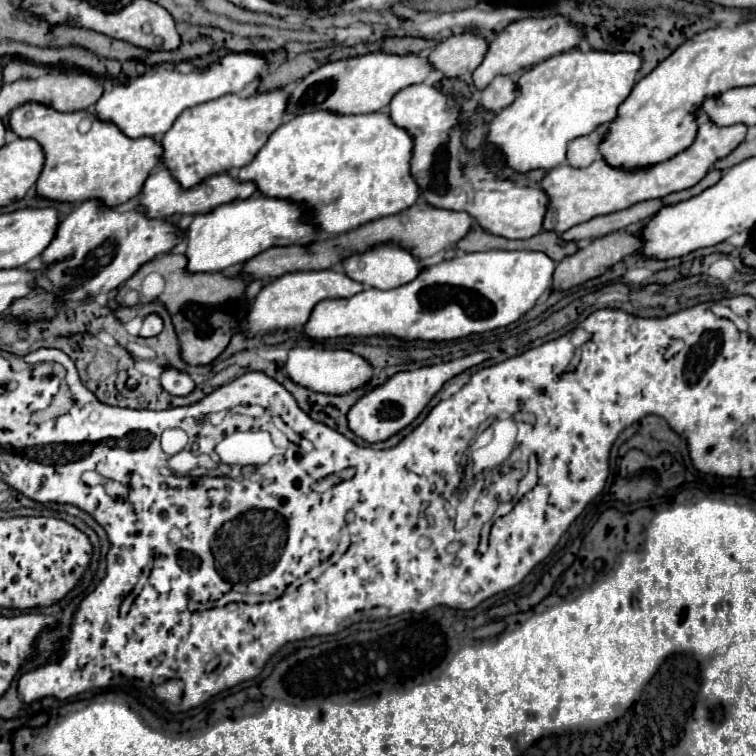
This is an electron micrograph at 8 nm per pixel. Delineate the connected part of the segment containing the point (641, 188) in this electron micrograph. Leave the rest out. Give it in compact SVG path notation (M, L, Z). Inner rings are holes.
M700 114L698 124L700 124L700 134L696 134L696 140L690 148L650 168L638 168L638 170L626 172L626 170L612 168L602 158L598 158L588 168L572 168L570 164L560 164L548 170L548 174L538 182L538 186L544 188L544 192L548 192L548 200L550 200L548 212L544 214L542 230L562 234L576 224L592 220L594 216L612 214L612 212L630 208L632 204L638 204L644 200L664 198L672 192L686 190L698 184L716 160L728 156L744 140L746 130L748 130L744 124L718 128L704 114ZM550 204L552 204L552 214L550 214Z

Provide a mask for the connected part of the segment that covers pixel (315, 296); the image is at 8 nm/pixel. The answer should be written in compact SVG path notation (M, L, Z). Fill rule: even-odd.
M318 270L318 272L290 272L274 282L266 284L252 302L248 316L244 316L244 330L246 336L254 338L258 334L270 334L274 330L290 330L296 326L304 326L312 308L328 298L350 298L362 292L364 286L354 282L340 270Z

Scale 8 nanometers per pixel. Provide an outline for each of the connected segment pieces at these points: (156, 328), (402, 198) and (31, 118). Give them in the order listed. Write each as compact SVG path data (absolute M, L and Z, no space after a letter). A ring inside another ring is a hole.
M150 314L146 316L144 320L144 326L140 330L140 336L156 336L162 332L162 318L156 316L156 314Z
M314 110L282 124L260 148L256 158L248 166L240 168L236 178L252 180L262 196L284 196L284 200L300 200L300 204L308 204L308 208L316 212L320 232L338 236L366 222L402 212L418 200L420 188L410 176L410 156L412 136L394 126L386 112L340 116L326 110Z
M24 104L16 110L12 110L8 126L16 136L34 138L42 146L44 166L42 166L40 178L36 182L36 194L40 198L46 198L46 200L84 202L84 200L94 198L94 200L104 200L104 204L108 204L108 208L116 208L116 206L132 200L142 190L148 174L158 164L160 154L162 154L160 144L152 138L130 140L114 124L100 122L92 114L86 114L86 112L56 112L54 108L44 106L44 104ZM84 118L90 120L90 130L88 132L78 130L78 126Z

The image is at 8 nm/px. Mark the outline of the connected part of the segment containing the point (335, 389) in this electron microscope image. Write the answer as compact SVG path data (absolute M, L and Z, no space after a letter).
M292 348L288 354L286 372L296 384L300 384L312 392L322 392L322 394L344 394L344 392L356 390L372 380L372 364L368 360L364 360L362 356L348 352L348 350Z

